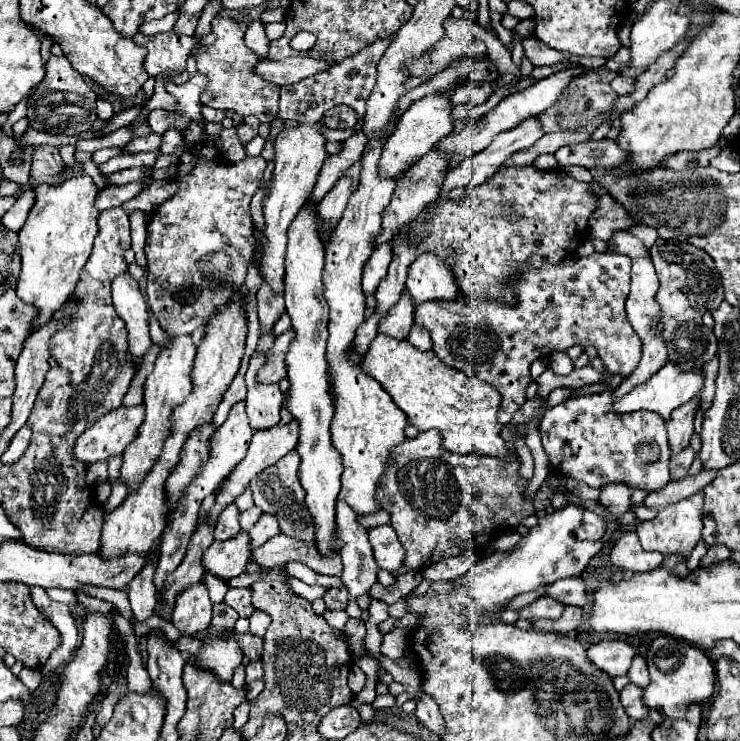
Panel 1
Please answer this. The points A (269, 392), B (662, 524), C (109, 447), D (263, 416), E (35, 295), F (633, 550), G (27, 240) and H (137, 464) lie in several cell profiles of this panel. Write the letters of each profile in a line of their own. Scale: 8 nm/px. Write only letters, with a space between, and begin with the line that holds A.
A D
B
C
E G
F
H

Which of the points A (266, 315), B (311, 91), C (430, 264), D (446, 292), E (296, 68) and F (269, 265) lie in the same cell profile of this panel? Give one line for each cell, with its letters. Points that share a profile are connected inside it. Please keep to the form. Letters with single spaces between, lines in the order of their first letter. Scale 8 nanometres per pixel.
A
B
C D
E
F

